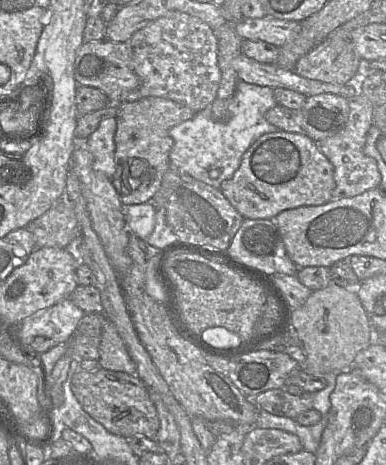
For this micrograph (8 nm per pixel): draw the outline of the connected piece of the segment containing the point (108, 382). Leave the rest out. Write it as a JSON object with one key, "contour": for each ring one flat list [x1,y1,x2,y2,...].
{"contour":[[103,368,78,370,72,377,71,390,82,408,109,432,125,438,144,435,155,439,160,427,159,417,149,390,137,375]]}

